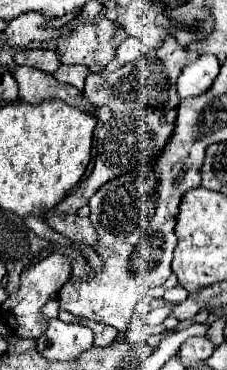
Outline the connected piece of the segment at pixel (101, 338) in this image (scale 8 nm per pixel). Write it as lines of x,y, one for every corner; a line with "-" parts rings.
62,313
62,315
68,319
68,323
78,323
78,325
84,325
84,327
92,329
92,333
94,333
94,345
104,345
106,347
118,335
118,331
114,327
108,327
108,325
102,325
102,323
96,323
96,321
88,321
88,319
78,319
78,317
70,315
70,313

